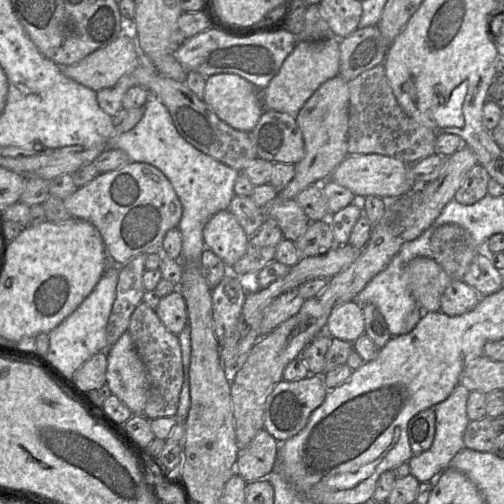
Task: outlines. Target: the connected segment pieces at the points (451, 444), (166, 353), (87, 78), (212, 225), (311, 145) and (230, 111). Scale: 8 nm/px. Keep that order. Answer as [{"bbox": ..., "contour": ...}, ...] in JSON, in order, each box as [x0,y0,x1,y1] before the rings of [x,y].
[{"bbox":[408,384,470,483],"contour":[[[458,384],[447,399],[433,407],[436,415],[433,443],[427,451],[414,455],[408,461],[410,475],[414,476],[420,483],[434,482],[439,474],[450,466],[453,457],[461,449],[465,448],[463,436],[466,427],[470,422],[466,412],[469,393],[469,390]]]},{"bbox":[128,302,184,420],"contour":[[[141,302],[132,313],[128,331],[149,377],[148,398],[143,415],[149,420],[175,416],[184,380],[178,335],[167,330],[156,311],[145,302]]]},{"bbox":[60,32,139,92],"contour":[[[120,32],[113,42],[97,49],[81,61],[60,67],[68,78],[98,92],[114,86],[137,66],[139,50],[136,41]]]},{"bbox":[203,210,248,268],"contour":[[[229,210],[214,214],[203,229],[205,247],[212,250],[230,268],[241,259],[248,247],[246,235],[237,218]]]},{"bbox":[278,76,350,199],"contour":[[[341,76],[324,82],[306,101],[299,111],[296,121],[301,129],[305,157],[295,164],[295,175],[289,184],[278,192],[278,196],[294,199],[302,190],[313,184],[327,180],[334,169],[346,158],[348,153],[350,90],[348,82]]]},{"bbox":[203,74,266,132],"contour":[[[237,74],[207,77],[203,100],[221,120],[244,132],[251,132],[266,110],[261,91]]]}]

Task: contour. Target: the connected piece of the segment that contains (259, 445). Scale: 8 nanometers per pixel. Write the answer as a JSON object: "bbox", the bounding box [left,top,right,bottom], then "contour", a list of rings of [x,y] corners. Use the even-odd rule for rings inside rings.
{"bbox":[236,430,279,482],"contour":[[[260,430],[243,449],[239,449],[236,472],[246,482],[266,479],[276,467],[279,443],[268,431]]]}

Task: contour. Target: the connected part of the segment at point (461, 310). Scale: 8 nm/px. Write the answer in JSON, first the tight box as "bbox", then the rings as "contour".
{"bbox":[440,280,482,316],"contour":[[[451,280],[440,299],[440,311],[458,316],[474,309],[482,296],[463,280]]]}

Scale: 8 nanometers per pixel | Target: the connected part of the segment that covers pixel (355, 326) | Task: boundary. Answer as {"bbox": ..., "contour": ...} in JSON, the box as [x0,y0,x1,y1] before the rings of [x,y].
{"bbox":[326,300,365,341],"contour":[[[351,300],[336,307],[329,316],[326,332],[332,338],[356,341],[365,333],[362,306]]]}

